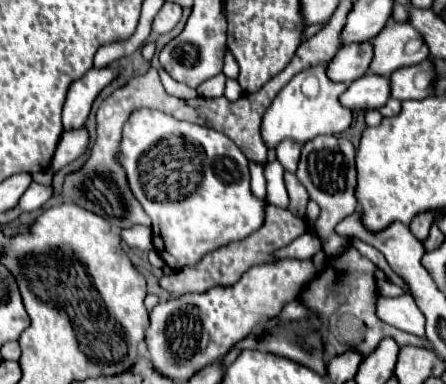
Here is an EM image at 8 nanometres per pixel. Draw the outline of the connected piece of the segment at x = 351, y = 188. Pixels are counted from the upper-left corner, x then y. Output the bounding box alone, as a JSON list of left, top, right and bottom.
[297,135,357,259]

